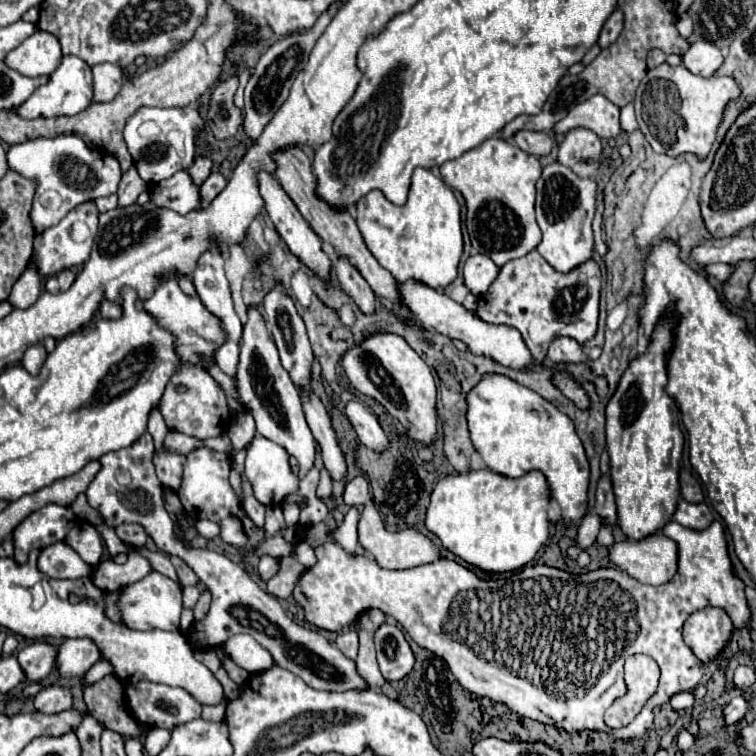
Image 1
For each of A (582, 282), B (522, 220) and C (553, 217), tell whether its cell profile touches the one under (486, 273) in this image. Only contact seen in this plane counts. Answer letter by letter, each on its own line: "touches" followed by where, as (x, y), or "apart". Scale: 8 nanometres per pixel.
A: touches (491, 284)
B: touches (488, 258)
C: apart

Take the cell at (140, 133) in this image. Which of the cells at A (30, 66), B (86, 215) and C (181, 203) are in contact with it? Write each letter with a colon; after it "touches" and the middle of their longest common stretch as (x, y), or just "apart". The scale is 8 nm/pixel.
A: apart
B: apart
C: touches (168, 178)

